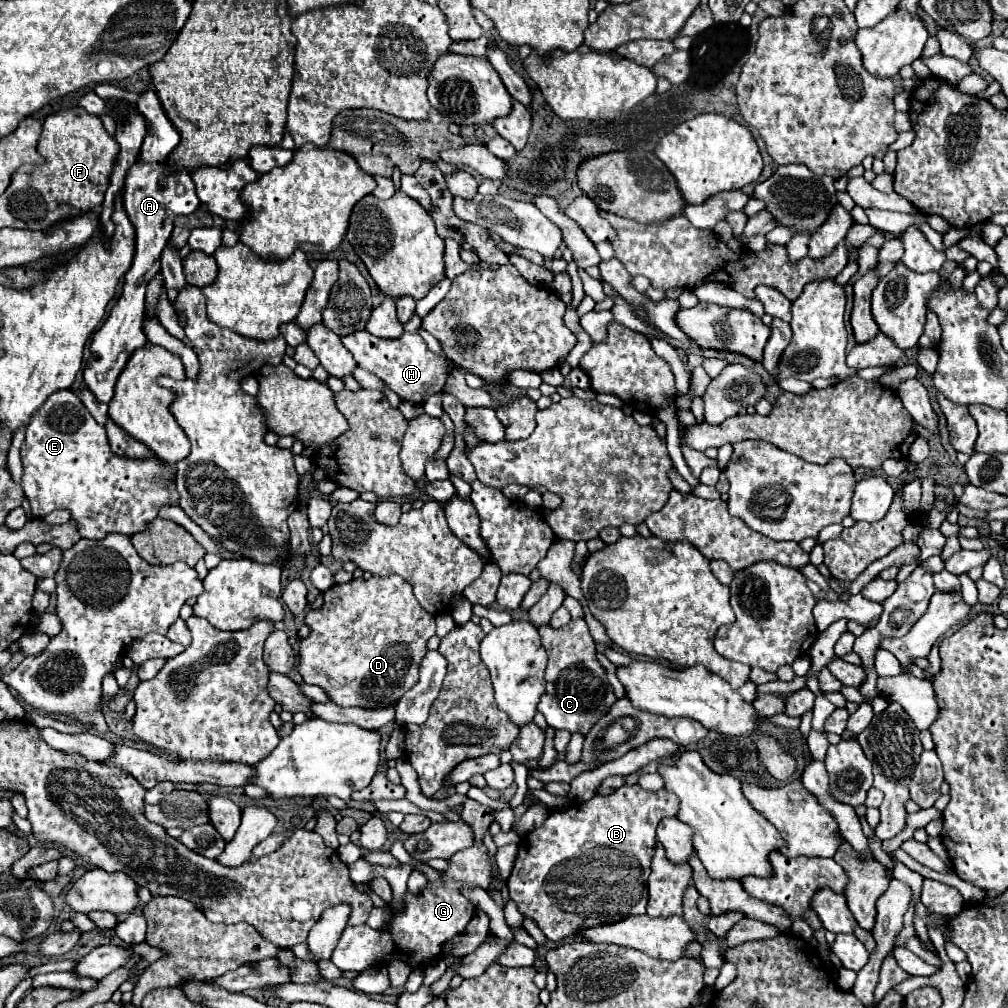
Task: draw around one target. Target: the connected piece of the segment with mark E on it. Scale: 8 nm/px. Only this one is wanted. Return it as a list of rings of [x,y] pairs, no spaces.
[[[56,391],[44,401],[44,407],[32,415],[32,423],[28,423],[24,445],[20,447],[22,461],[22,489],[26,499],[30,501],[32,515],[36,519],[46,517],[54,509],[70,509],[72,521],[76,521],[80,537],[100,541],[108,533],[136,535],[148,529],[148,525],[158,517],[160,507],[178,505],[176,491],[176,469],[174,465],[160,463],[156,459],[124,459],[112,453],[106,429],[88,415],[84,403],[80,403],[74,391]]]

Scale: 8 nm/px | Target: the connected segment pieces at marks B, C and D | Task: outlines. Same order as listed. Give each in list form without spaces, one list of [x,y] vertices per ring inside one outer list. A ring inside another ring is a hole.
[[[624,785],[610,797],[594,795],[590,801],[566,811],[552,811],[548,819],[518,843],[518,857],[506,885],[518,911],[532,919],[548,941],[558,943],[576,935],[580,927],[616,923],[628,915],[644,915],[648,903],[650,861],[656,847],[656,827],[664,817],[676,817],[678,799],[670,791],[646,791],[640,785]]]
[[[576,619],[560,629],[540,627],[538,631],[548,653],[546,693],[538,703],[538,711],[544,713],[548,725],[552,725],[554,729],[566,729],[570,733],[586,735],[606,713],[606,703],[610,709],[616,701],[614,689],[606,677],[606,669],[596,659],[596,643],[588,633],[588,625],[584,619]]]
[[[396,575],[352,579],[348,583],[332,585],[324,591],[324,605],[310,609],[304,617],[310,635],[298,647],[298,673],[304,683],[318,685],[340,707],[380,709],[398,703],[398,699],[418,683],[418,667],[426,655],[426,641],[434,635],[434,617],[428,615],[416,601],[406,579]]]

